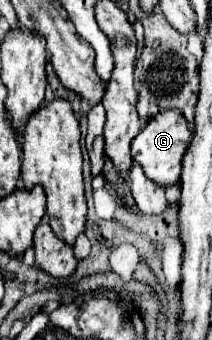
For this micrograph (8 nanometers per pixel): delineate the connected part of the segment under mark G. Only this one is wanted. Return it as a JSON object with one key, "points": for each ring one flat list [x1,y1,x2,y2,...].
{"points":[[169,109,169,111,155,115,147,123,147,127,143,127,139,131,135,141,131,143,131,155,133,155,135,163,139,163,143,167,143,173,147,179,155,181,161,187,169,187,169,185,179,183,181,159,185,155,185,149,189,147,189,141,191,141,191,131,187,127,183,113,177,109]]}

